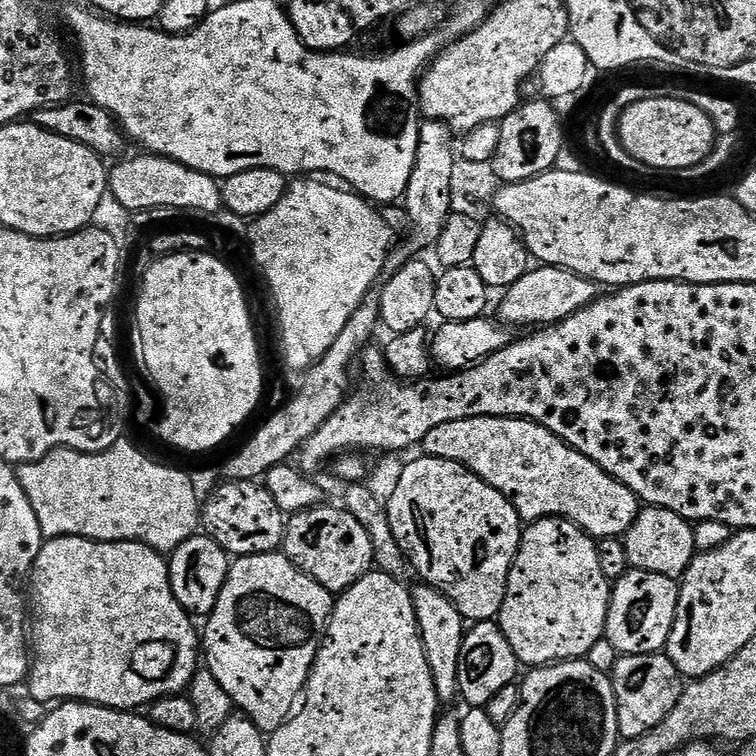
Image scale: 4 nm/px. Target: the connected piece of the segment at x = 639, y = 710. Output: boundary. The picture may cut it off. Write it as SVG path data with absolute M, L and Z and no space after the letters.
M664 652L621 655L612 667L610 679L616 695L616 713L621 741L642 738L642 734L664 723L666 714L674 710L678 698L686 687L685 677L681 676L674 662Z

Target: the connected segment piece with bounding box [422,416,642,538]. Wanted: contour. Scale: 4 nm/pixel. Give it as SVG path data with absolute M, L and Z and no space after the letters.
M483 416L446 422L442 426L434 426L434 430L426 434L422 452L426 456L446 458L450 462L466 466L475 476L482 478L482 482L501 492L516 507L521 521L524 522L563 518L572 521L593 538L620 538L630 530L630 526L642 511L642 501L629 488L622 486L622 482L606 474L593 460L568 447L554 433L532 420L510 416Z

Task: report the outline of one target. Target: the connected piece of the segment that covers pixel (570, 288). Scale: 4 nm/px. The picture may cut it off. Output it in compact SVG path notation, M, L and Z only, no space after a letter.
M536 266L525 276L518 278L518 282L514 282L511 288L503 293L503 296L504 301L500 304L501 317L499 316L499 319L505 325L536 324L532 326L547 326L557 324L559 320L564 320L578 309L592 303L597 299L598 288L593 281L573 272L567 272L565 268Z

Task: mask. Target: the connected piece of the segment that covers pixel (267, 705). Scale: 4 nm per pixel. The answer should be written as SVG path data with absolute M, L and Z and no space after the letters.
M279 551L241 556L231 561L228 581L222 586L222 594L218 594L218 602L207 617L208 625L202 628L202 648L206 653L207 671L222 682L222 690L230 694L233 705L252 719L261 732L277 732L293 715L308 683L312 663L320 653L333 607L333 593L327 592L301 568L295 568Z

